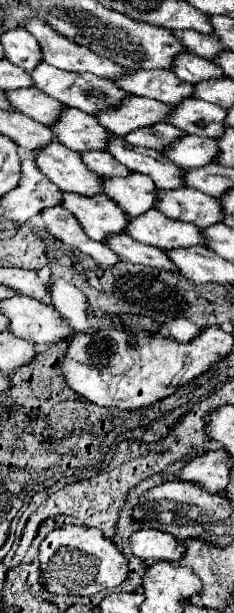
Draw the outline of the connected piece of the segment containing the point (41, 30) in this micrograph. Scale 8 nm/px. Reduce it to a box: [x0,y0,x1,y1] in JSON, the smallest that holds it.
[26,19,128,81]

